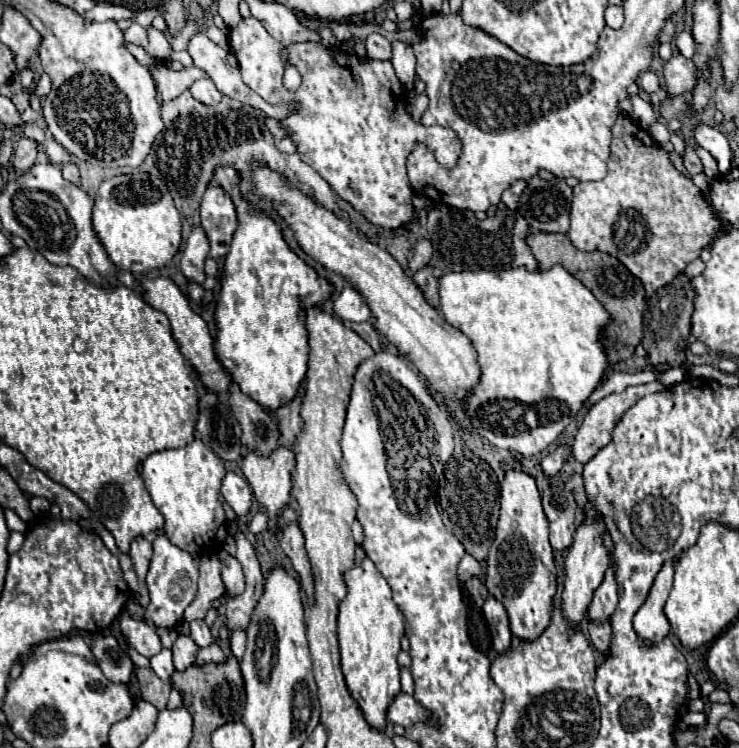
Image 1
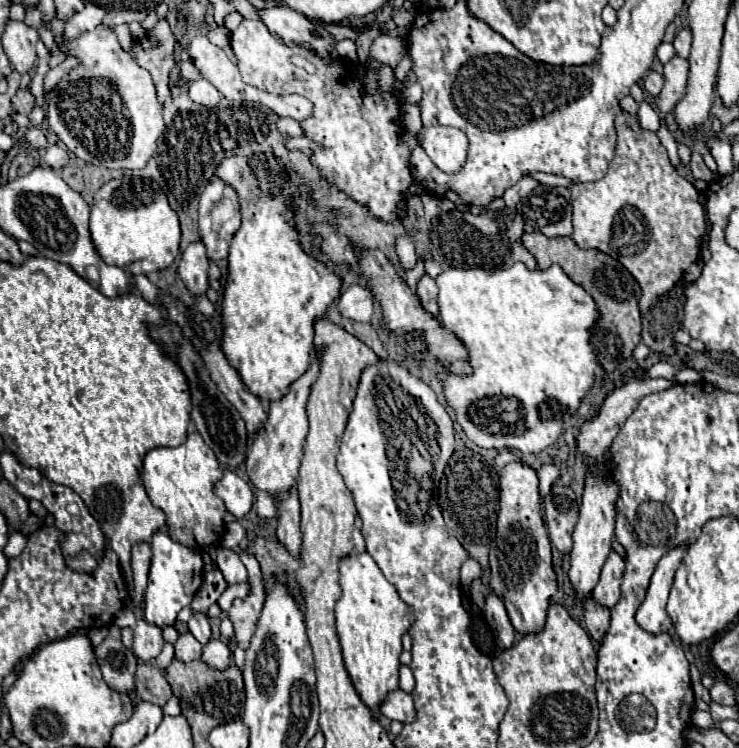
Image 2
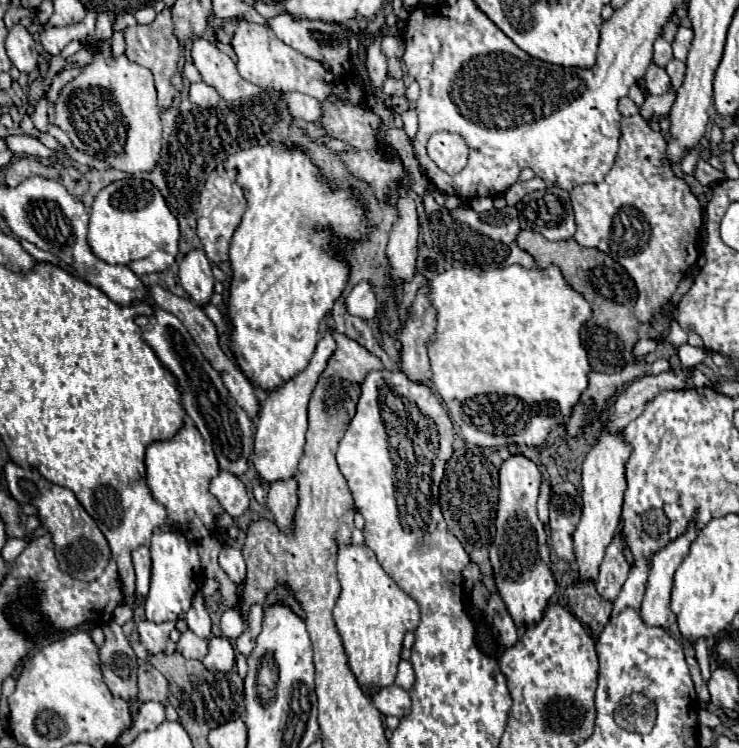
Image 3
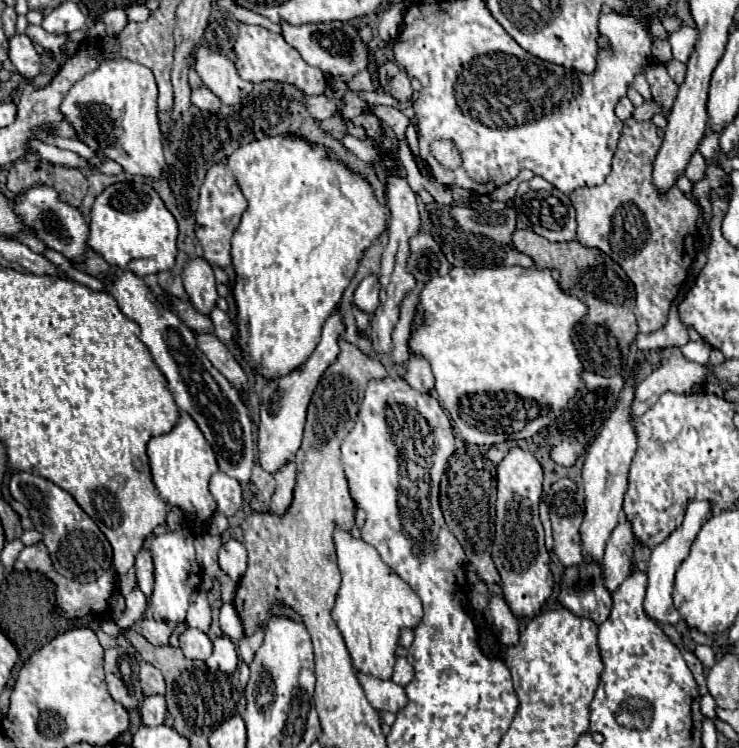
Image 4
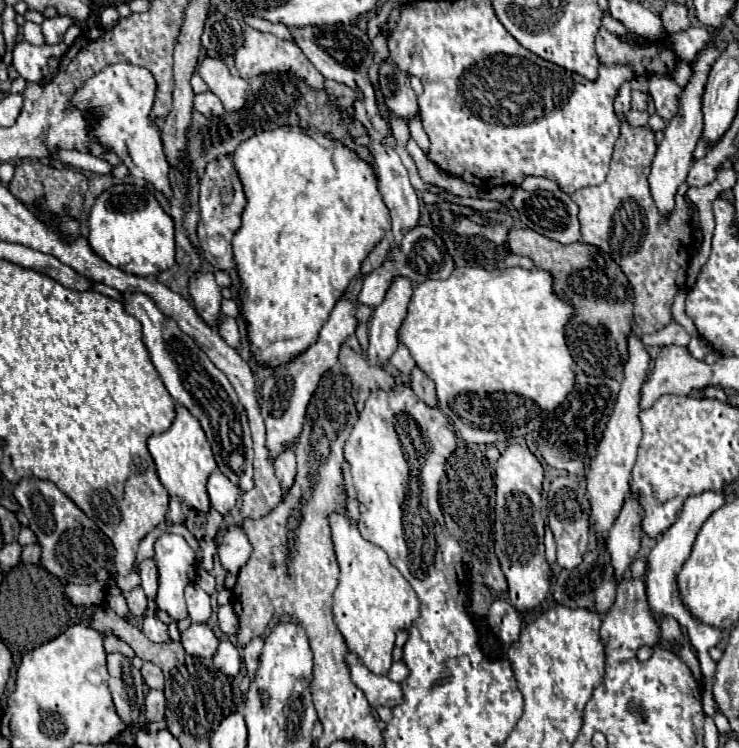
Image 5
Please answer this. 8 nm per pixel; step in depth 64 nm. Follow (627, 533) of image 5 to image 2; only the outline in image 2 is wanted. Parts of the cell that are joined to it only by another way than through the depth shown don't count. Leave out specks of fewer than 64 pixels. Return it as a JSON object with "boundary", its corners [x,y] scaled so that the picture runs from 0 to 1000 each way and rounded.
{"boundary":[[[828,735],[823,741],[817,757],[815,757],[812,778],[801,789],[801,797],[806,797],[806,802],[812,802],[812,807],[828,813],[836,805],[836,799],[839,799],[842,770],[844,770],[844,749],[842,749],[842,743],[836,743]]]}

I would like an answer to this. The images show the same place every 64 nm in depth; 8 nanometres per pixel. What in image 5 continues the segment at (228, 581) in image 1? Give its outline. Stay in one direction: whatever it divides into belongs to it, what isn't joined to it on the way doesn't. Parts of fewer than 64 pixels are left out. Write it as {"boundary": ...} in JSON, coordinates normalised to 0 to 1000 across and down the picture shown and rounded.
{"boundary":[[[314,703],[306,709],[300,727],[295,730],[295,741],[298,741],[300,757],[309,765],[322,767],[322,762],[336,751],[341,741],[341,727],[327,703]]]}

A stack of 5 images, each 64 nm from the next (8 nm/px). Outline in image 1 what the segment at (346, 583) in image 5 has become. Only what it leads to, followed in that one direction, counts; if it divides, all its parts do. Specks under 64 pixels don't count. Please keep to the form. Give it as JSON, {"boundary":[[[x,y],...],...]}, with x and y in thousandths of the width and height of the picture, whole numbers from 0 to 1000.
{"boundary":[[[493,746],[487,754],[465,765],[465,778],[471,786],[468,799],[457,807],[457,856],[460,856],[460,872],[463,872],[463,898],[471,914],[471,922],[476,925],[479,936],[490,947],[495,963],[501,971],[520,976],[522,957],[520,947],[530,939],[530,930],[541,925],[541,890],[539,890],[539,874],[541,874],[541,853],[547,850],[547,821],[530,802],[530,786],[520,775],[520,770],[512,765],[506,751],[501,746]]]}

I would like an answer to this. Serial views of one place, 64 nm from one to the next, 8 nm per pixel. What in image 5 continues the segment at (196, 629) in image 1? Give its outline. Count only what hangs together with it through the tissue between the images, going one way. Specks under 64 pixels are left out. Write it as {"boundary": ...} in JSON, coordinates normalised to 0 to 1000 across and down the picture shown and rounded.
{"boundary":[[[263,778],[252,783],[252,807],[254,807],[254,821],[260,832],[281,832],[284,826],[284,797]]]}

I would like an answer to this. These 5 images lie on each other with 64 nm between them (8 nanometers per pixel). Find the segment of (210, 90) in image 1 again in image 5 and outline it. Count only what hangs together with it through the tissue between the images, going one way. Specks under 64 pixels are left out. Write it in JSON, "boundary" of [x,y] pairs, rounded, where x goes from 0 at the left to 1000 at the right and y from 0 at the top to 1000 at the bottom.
{"boundary":[[[276,123],[276,126],[265,126],[263,131],[263,144],[276,152],[279,158],[298,158],[303,155],[303,142],[300,136],[287,126],[287,123]]]}

